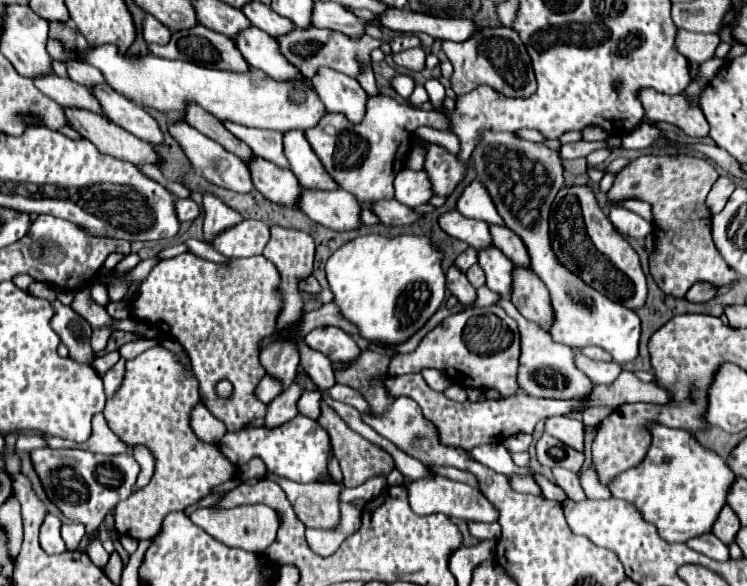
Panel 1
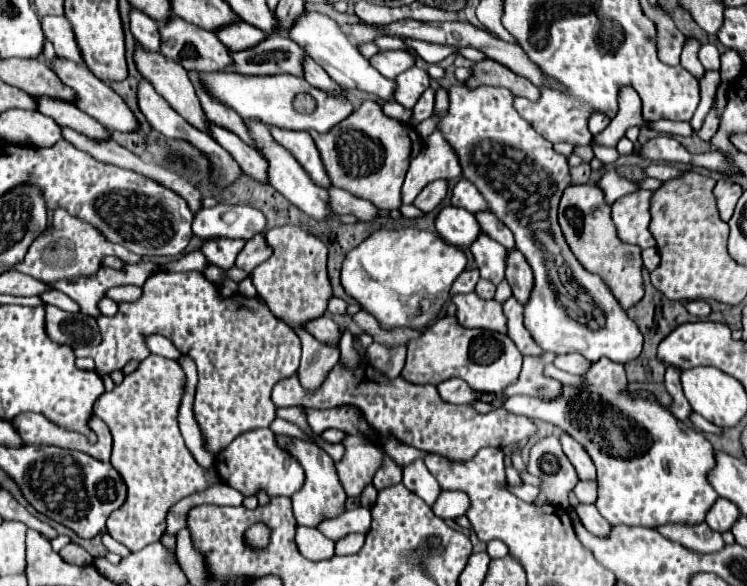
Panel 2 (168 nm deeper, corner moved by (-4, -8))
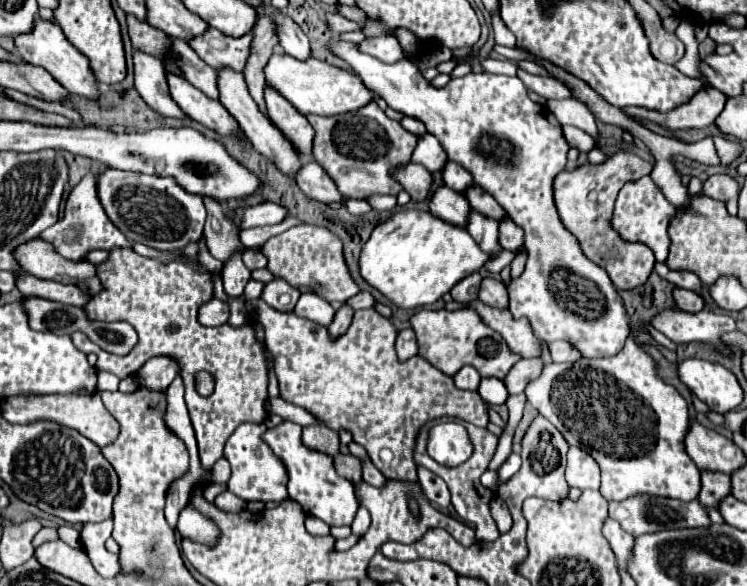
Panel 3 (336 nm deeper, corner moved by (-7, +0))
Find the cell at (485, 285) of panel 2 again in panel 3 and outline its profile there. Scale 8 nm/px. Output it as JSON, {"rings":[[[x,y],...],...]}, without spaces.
{"rings":[[[484,277],[478,295],[490,307],[508,307],[508,291],[504,283],[496,277]]]}

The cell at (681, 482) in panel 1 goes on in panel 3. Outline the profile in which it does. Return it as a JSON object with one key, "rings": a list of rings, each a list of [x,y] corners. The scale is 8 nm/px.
{"rings":[[[628,339],[624,349],[616,357],[604,359],[580,359],[576,363],[550,363],[542,375],[530,381],[524,389],[526,401],[544,415],[570,445],[590,453],[602,469],[600,493],[606,501],[624,501],[634,495],[670,497],[680,501],[694,501],[702,489],[700,471],[686,455],[682,443],[690,429],[688,405],[680,393],[658,379],[656,365],[634,339]]]}

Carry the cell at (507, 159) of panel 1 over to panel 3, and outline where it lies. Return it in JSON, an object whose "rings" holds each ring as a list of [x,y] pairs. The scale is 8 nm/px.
{"rings":[[[340,39],[328,41],[328,51],[346,61],[352,71],[362,79],[362,83],[370,91],[376,91],[376,95],[380,95],[388,103],[388,107],[414,119],[420,119],[426,125],[428,133],[438,137],[438,141],[448,153],[448,159],[460,163],[466,171],[470,171],[474,183],[488,191],[510,215],[510,219],[524,229],[528,261],[524,273],[518,279],[512,279],[508,287],[512,315],[526,317],[534,335],[540,341],[568,341],[582,353],[582,357],[588,359],[616,355],[630,337],[630,321],[608,273],[584,255],[582,247],[578,247],[578,239],[564,227],[556,211],[554,177],[564,171],[570,147],[562,135],[558,119],[548,111],[548,107],[534,103],[518,77],[470,73],[466,77],[450,79],[446,87],[436,89],[422,77],[422,73],[410,59],[388,65],[376,57],[362,53],[354,43]]]}

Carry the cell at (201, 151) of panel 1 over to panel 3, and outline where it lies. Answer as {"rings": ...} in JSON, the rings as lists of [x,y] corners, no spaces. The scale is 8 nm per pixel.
{"rings":[[[134,51],[134,75],[136,75],[136,91],[152,111],[156,111],[162,117],[186,119],[184,111],[170,97],[166,73],[162,71],[162,63],[158,63],[158,59]]]}

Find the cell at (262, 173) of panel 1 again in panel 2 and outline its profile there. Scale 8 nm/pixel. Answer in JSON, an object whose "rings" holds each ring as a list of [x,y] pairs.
{"rings":[[[211,121],[207,125],[209,125],[209,135],[231,153],[231,157],[239,163],[243,173],[251,175],[257,181],[267,181],[267,163],[263,163],[263,157],[251,145],[243,143],[235,133]]]}

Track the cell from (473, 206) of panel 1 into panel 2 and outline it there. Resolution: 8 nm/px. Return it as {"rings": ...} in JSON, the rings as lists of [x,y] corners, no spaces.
{"rings":[[[461,179],[455,187],[453,187],[453,193],[451,193],[451,203],[455,207],[465,207],[467,211],[471,213],[479,213],[479,211],[485,211],[487,209],[487,203],[483,201],[483,197],[479,195],[477,187],[467,181],[467,179]]]}

